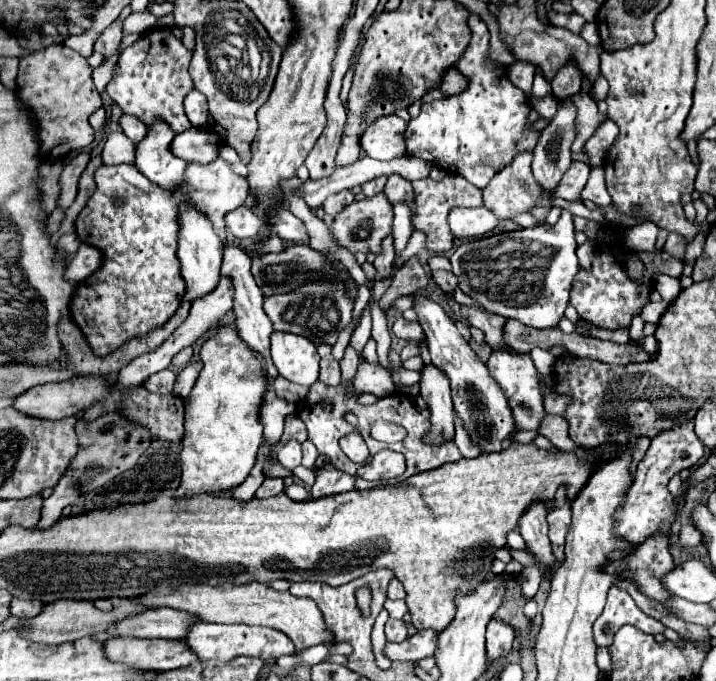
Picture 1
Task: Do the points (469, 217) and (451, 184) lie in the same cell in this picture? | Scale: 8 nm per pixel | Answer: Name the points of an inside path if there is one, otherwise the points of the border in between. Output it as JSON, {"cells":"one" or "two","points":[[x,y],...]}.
{"cells":"two","points":[[456,237],[453,234],[453,232],[451,232],[451,227],[449,226],[448,221],[449,214],[453,211],[453,208],[484,207]]}

